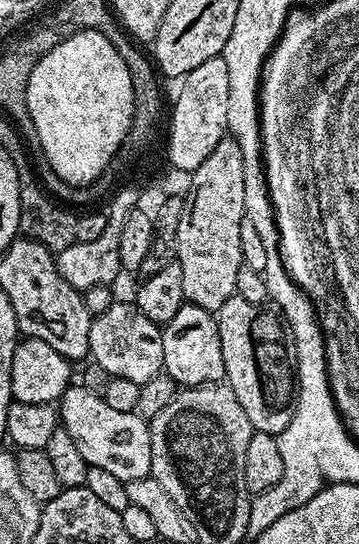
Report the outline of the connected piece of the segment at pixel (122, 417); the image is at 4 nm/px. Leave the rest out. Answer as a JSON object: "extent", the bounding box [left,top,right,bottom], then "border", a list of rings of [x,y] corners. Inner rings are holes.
{"extent":[58,383,150,481],"border":[[[81,383],[69,384],[58,402],[58,421],[64,430],[74,439],[82,459],[88,466],[103,467],[119,481],[133,481],[149,476],[150,463],[149,422],[135,413],[114,411],[104,401],[103,396],[91,393]]]}

